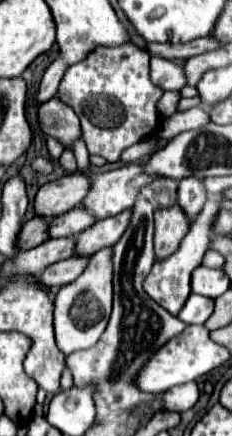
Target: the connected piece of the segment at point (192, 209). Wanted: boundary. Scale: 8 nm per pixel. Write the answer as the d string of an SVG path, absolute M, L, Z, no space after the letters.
M183 178L179 182L179 190L177 190L177 204L181 206L183 214L187 214L189 218L189 226L195 222L195 218L199 216L203 204L207 200L207 194L203 190L203 182L199 178Z

